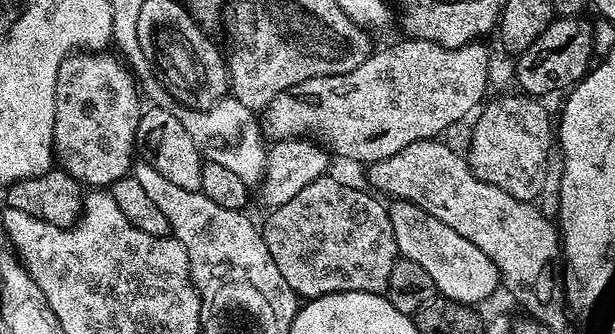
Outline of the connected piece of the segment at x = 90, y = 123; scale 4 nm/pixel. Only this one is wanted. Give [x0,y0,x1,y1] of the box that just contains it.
[53,51,143,186]

